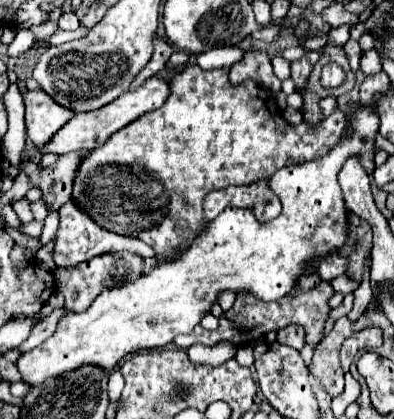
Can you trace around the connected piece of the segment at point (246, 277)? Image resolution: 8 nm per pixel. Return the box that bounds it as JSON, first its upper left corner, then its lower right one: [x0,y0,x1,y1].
[16,107,378,385]

